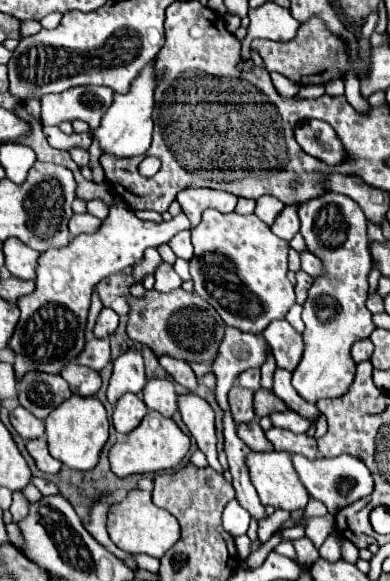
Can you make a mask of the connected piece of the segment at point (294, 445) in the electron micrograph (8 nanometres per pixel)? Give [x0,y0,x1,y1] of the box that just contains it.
[265,428,319,458]

